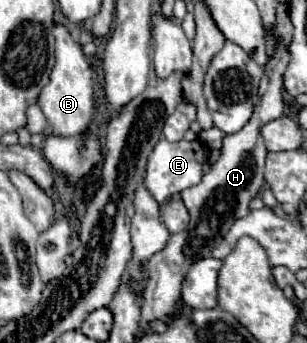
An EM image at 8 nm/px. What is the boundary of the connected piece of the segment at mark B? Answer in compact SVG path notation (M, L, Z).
M63 25L55 27L55 67L51 71L51 81L43 87L39 95L39 107L45 113L51 133L57 137L75 137L89 129L95 117L95 101L93 101L93 69L87 57L81 51L81 45L73 41L69 31Z

